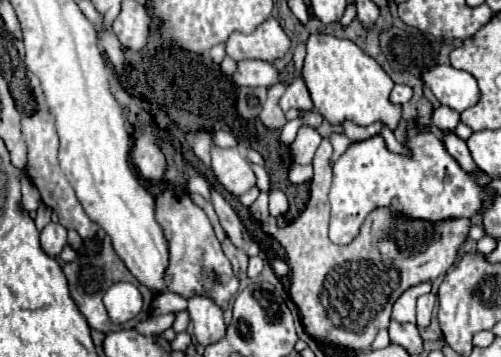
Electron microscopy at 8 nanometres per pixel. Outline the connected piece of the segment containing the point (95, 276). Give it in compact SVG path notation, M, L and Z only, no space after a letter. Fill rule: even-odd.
M105 240L103 248L101 248L101 252L99 252L97 256L79 256L75 262L65 264L65 266L63 266L63 272L65 272L67 280L69 280L69 292L71 292L71 298L75 300L75 304L77 304L79 312L85 316L85 320L87 320L87 324L89 324L91 328L95 328L95 330L99 330L99 332L103 332L103 334L115 332L115 330L133 328L137 322L145 320L145 318L149 316L149 312L151 312L153 292L151 292L147 286L143 286L143 284L127 270L127 266L125 266L123 260L115 254L115 250L113 250L113 246L109 244L109 240ZM115 282L133 282L133 284L141 290L143 302L145 302L141 314L139 314L137 318L133 318L131 322L125 322L125 324L113 324L113 322L109 320L109 316L107 316L105 306L103 306L103 292L105 292L111 284L115 284Z

